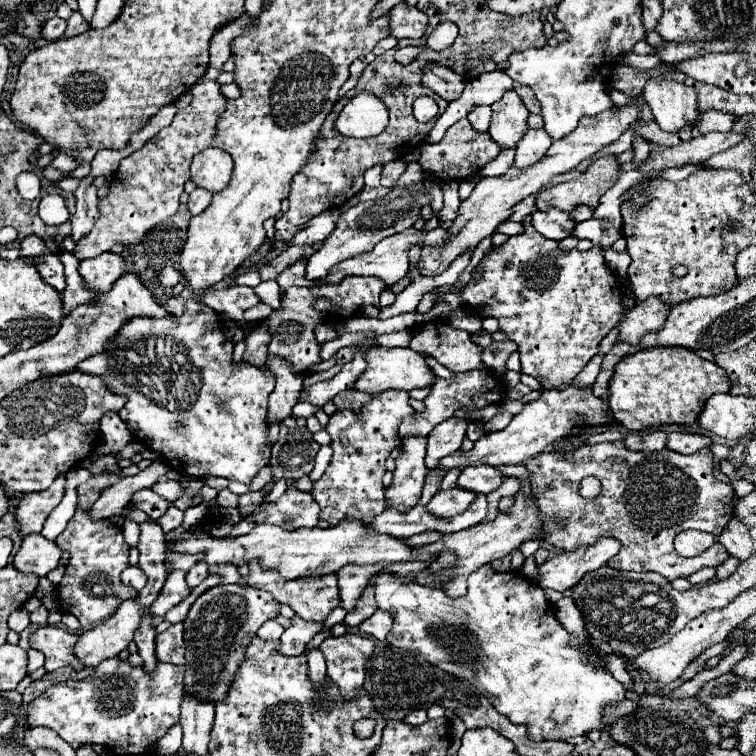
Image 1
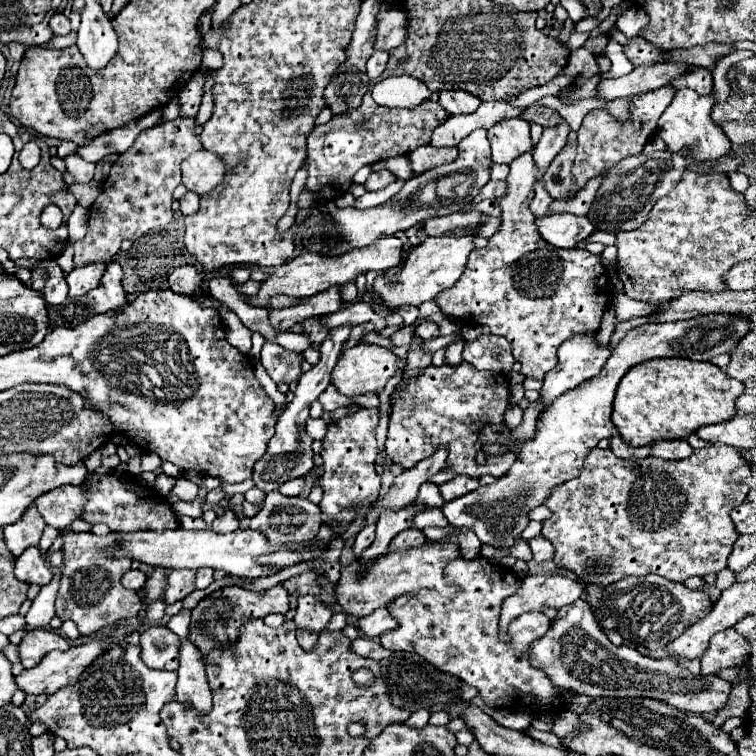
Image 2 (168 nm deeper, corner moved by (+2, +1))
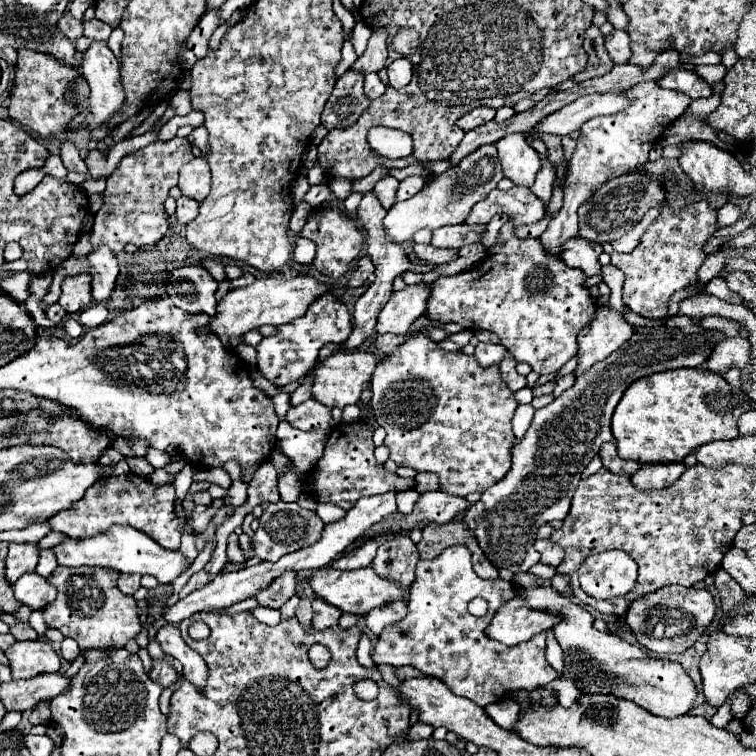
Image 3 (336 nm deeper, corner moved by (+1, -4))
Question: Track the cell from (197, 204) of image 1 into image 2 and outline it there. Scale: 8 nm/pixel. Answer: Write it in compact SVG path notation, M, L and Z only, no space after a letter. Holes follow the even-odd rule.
M187 192L179 202L181 202L181 212L187 216L187 214L195 214L199 210L199 200L201 196L197 196L195 192Z

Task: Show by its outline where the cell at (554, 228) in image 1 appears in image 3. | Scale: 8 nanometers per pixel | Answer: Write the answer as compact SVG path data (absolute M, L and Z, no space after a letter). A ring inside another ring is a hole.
M574 237L570 239L570 243L566 243L564 251L562 251L562 261L568 267L580 269L586 277L594 277L600 275L600 257L602 253L602 245L600 243L590 243L582 237Z

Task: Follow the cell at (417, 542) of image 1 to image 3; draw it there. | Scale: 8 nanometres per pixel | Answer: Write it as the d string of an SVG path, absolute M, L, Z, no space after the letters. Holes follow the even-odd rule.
M400 535L380 543L372 561L372 569L382 577L394 581L400 589L414 583L414 569L418 563L418 549L408 535Z

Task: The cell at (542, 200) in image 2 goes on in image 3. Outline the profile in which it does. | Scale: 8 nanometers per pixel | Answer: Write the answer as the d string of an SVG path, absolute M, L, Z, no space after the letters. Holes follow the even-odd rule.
M512 187L508 191L492 189L486 199L476 203L466 217L470 225L486 225L494 215L508 215L514 225L530 225L544 217L542 201L530 191L522 187Z

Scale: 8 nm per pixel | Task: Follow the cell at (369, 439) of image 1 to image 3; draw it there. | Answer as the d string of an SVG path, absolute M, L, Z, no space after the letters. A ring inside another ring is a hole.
M342 423L334 427L334 431L328 435L322 459L310 471L312 493L316 493L318 503L334 503L348 511L350 507L354 507L354 503L360 497L380 495L388 491L406 491L416 487L414 479L402 479L396 473L386 471L384 465L377 463L374 456L375 445L372 443L372 431L374 427L370 423L356 423L356 425Z

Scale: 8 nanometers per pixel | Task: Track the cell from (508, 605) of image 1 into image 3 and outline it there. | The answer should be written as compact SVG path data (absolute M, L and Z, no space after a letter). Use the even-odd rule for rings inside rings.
M464 545L448 547L432 561L418 561L416 579L410 587L408 597L408 615L402 621L386 627L378 635L372 659L374 663L388 663L392 667L414 667L424 675L440 679L454 695L472 699L480 707L486 707L488 703L498 703L508 691L520 691L520 689L532 691L534 687L542 687L556 679L556 671L546 661L546 633L536 635L534 639L520 643L516 647L506 647L484 635L484 629L488 627L498 607L502 607L502 603L510 601L514 595L516 595L514 585L504 579L494 581L480 579L472 569L472 555ZM474 597L482 597L488 601L488 613L484 617L474 617L468 613L468 603Z

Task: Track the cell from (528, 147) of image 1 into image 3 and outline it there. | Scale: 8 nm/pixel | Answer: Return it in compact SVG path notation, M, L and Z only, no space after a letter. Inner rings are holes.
M508 221L500 229L500 241L488 251L484 263L476 271L462 271L452 277L438 277L432 283L428 299L428 317L436 323L458 323L464 329L486 329L500 337L500 343L514 355L516 361L528 363L532 371L540 375L556 373L578 351L578 331L594 317L598 305L594 305L590 291L584 289L586 277L582 271L574 271L558 257L546 257L540 247L540 239L518 239L514 225Z

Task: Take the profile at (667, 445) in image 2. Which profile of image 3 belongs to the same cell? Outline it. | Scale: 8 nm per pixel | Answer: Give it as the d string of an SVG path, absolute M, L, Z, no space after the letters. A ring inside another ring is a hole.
M658 463L654 467L642 465L632 477L632 485L646 491L646 489L666 489L684 473L684 463Z

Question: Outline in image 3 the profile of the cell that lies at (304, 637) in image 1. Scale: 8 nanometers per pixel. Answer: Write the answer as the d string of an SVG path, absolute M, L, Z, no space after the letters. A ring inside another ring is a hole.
M314 599L312 607L314 607L312 625L318 629L326 629L326 627L336 625L342 615L342 611L338 611L338 607L332 607L330 603L322 603L322 599Z

